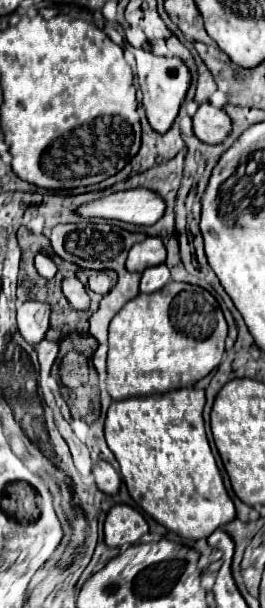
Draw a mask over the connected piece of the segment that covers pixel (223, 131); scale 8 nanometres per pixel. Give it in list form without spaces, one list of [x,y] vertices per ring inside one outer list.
[[[203,103],[193,117],[193,129],[203,143],[221,145],[231,135],[231,117],[223,109]]]

